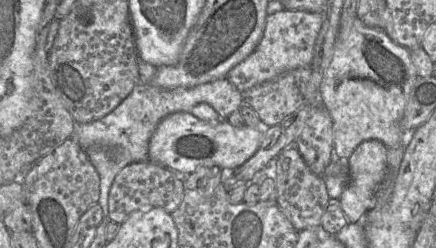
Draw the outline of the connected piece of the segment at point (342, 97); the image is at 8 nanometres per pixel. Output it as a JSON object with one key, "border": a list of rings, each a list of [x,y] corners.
{"border":[[[356,18],[352,24],[352,28],[345,39],[339,39],[335,42],[334,53],[331,63],[325,72],[324,78],[319,87],[319,101],[321,105],[328,111],[333,120],[333,148],[334,154],[341,160],[346,161],[355,151],[355,149],[364,141],[378,140],[382,142],[387,148],[393,148],[404,144],[406,137],[401,129],[401,120],[403,118],[405,108],[411,93],[411,90],[417,79],[416,68],[411,60],[410,50],[398,45],[385,33],[382,29],[375,29],[366,26],[359,18]]]}

